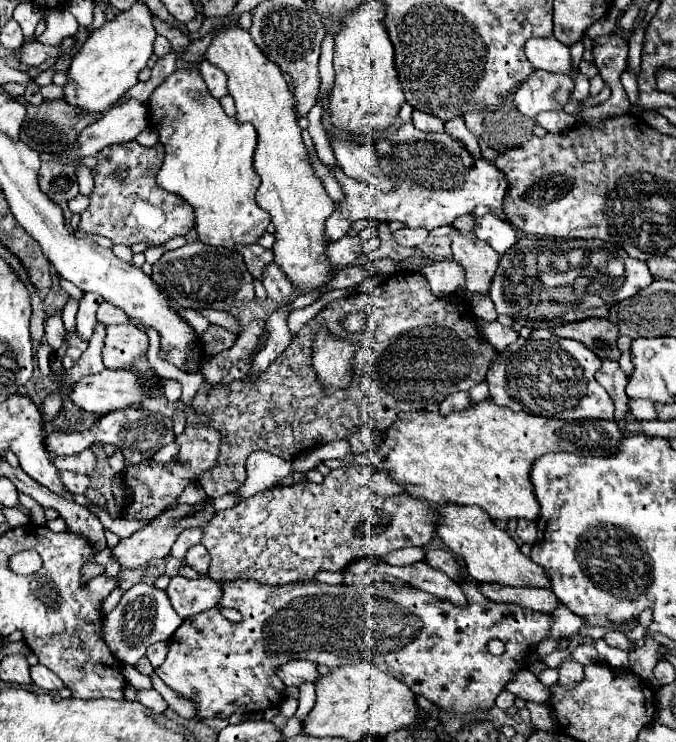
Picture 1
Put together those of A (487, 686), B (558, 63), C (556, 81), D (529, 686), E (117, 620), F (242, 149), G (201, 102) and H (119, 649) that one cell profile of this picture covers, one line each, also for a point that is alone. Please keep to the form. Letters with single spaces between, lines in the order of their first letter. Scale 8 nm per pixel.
A
B
C
D
E H
F G

